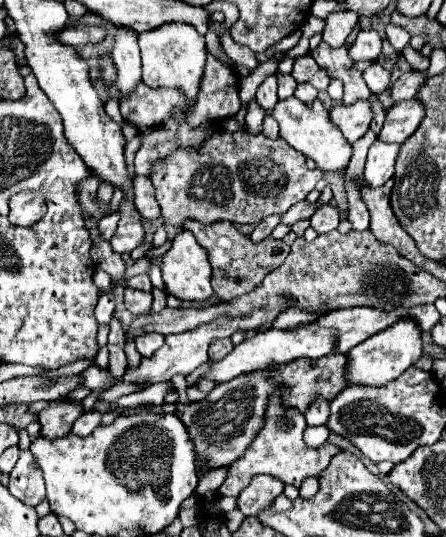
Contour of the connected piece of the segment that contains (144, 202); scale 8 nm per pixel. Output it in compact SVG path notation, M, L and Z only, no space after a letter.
M135 175L133 187L135 187L135 207L137 207L139 215L147 221L159 219L161 209L159 209L159 203L155 201L155 187L151 185L151 179Z

